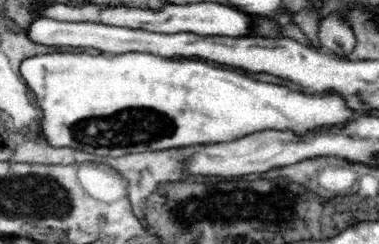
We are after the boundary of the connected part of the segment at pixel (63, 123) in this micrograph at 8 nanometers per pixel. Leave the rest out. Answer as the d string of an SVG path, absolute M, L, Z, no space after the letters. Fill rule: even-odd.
M51 52L25 58L19 72L43 112L43 138L53 148L75 148L97 156L125 156L133 152L185 148L197 144L231 142L259 130L287 130L305 136L323 126L343 128L357 118L345 98L337 92L307 94L287 86L259 82L245 72L225 66L213 66L207 60L161 58L155 54L87 54L87 52Z

